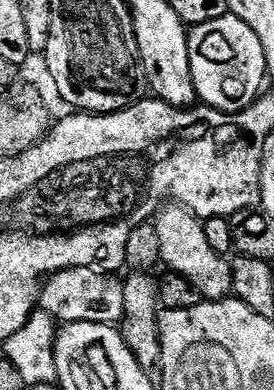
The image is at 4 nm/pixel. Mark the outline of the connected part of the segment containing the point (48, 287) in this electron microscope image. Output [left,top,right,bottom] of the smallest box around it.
[41,267,124,325]

